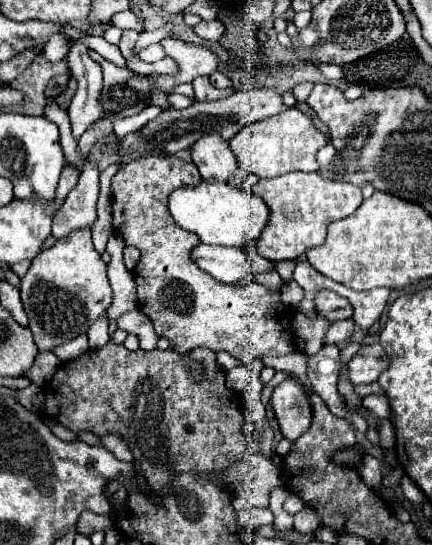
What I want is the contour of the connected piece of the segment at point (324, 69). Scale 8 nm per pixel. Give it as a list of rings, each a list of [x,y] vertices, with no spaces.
[[[320,64],[316,67],[331,80],[339,80],[345,77],[345,72],[342,67],[326,64]]]

